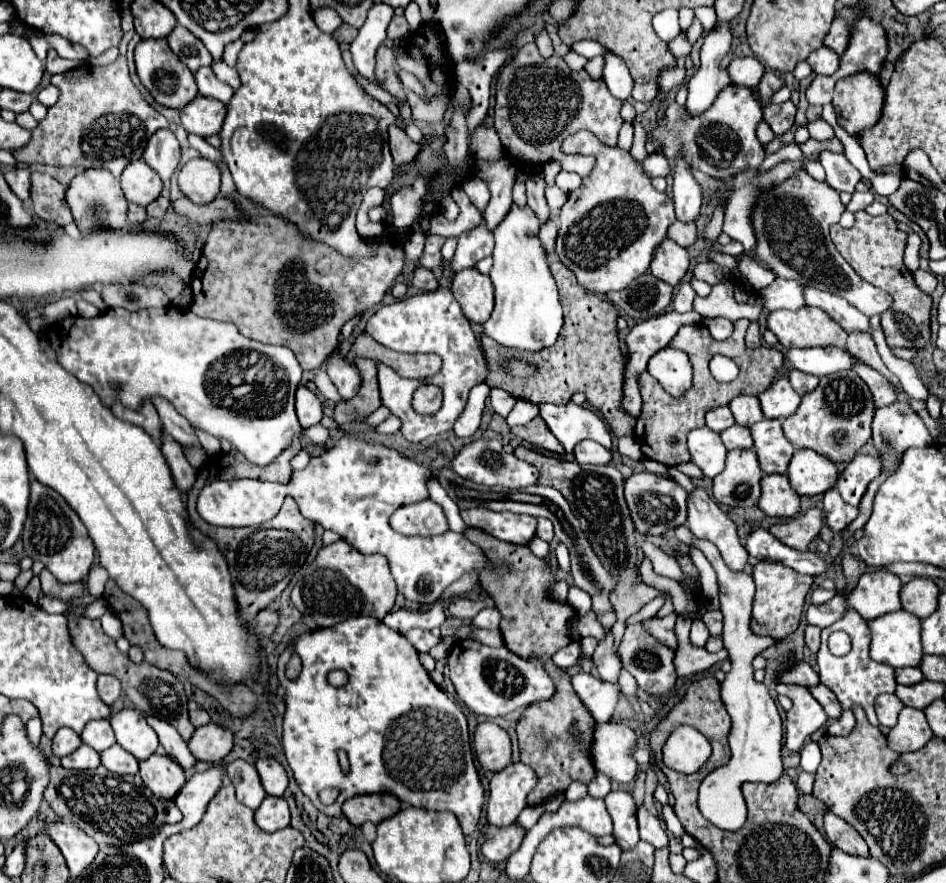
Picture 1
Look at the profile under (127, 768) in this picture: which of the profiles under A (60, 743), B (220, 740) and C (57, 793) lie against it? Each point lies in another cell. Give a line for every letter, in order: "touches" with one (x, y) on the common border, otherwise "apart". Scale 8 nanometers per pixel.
A: apart
B: apart
C: touches (115, 772)

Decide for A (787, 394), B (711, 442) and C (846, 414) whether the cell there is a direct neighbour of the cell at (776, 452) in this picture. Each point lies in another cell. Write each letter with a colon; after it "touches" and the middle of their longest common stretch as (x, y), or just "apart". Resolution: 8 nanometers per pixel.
A: touches (772, 418)
B: apart
C: touches (786, 436)

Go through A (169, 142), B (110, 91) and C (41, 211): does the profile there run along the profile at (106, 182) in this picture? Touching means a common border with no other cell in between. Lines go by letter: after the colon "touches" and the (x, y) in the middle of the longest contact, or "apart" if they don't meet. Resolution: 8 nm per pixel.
A: apart
B: touches (103, 169)
C: touches (68, 205)

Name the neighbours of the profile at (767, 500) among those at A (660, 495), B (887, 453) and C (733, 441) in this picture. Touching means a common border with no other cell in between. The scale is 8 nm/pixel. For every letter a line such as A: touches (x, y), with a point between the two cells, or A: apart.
A: apart
B: apart
C: apart

